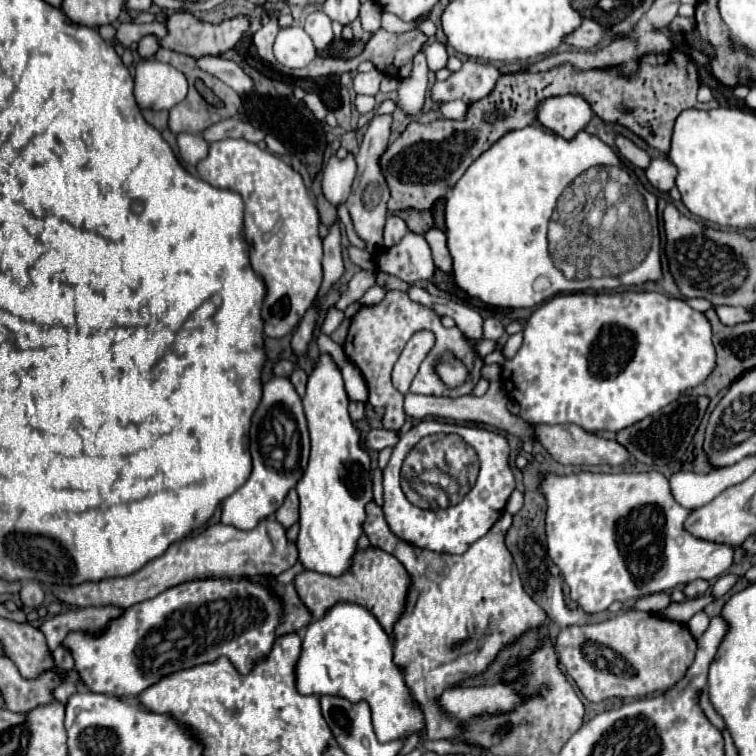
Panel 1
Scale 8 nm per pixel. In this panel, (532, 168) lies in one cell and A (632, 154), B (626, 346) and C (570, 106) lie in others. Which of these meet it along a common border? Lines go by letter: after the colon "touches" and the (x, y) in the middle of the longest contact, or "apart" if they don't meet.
A: touches (619, 156)
B: touches (580, 291)
C: touches (557, 133)

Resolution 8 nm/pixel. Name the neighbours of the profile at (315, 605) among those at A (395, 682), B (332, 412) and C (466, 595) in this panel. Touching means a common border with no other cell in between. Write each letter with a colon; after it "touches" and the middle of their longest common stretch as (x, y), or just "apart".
A: touches (365, 609)
B: touches (332, 575)
C: touches (409, 590)

